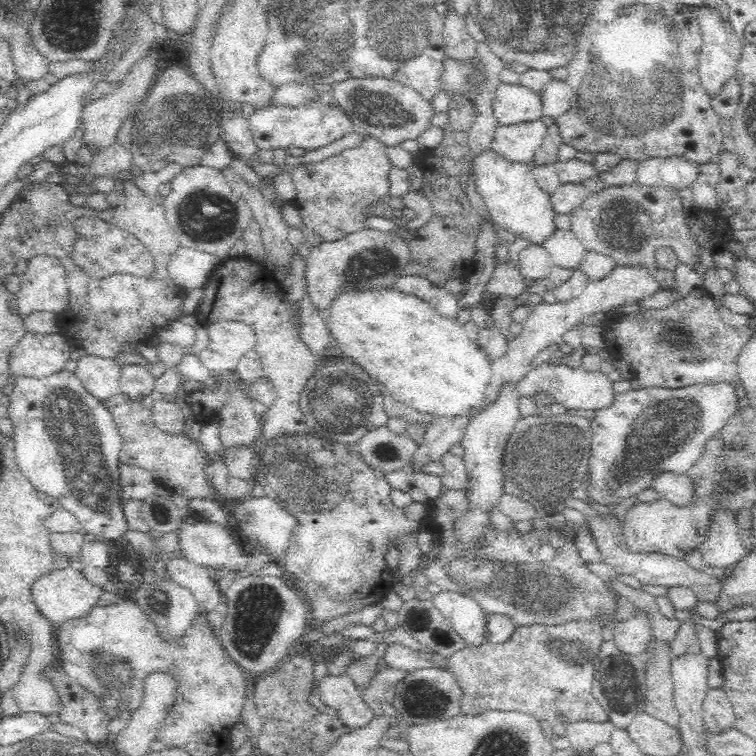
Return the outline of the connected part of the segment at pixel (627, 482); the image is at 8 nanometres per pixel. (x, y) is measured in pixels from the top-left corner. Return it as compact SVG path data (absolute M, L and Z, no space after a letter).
M716 383L692 385L674 391L663 388L630 389L617 393L611 407L596 411L591 423L591 448L588 453L588 469L592 472L594 486L587 488L590 498L600 505L619 504L623 499L637 496L644 488L651 487L652 476L661 471L685 474L704 453L704 444L724 426L724 420L739 410L737 385Z

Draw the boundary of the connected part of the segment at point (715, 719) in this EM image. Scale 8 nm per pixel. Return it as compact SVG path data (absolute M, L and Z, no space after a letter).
M708 689L702 704L706 730L712 735L722 735L735 724L733 706L722 689Z

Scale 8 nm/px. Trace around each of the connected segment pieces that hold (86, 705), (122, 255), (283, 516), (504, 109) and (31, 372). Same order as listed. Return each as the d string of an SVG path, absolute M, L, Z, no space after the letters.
M63 670L52 671L51 677L61 698L62 708L58 714L61 722L80 728L91 743L108 742L106 728L110 720L100 713L96 699Z
M79 216L72 220L68 227L72 229L72 236L64 255L72 261L76 269L89 278L104 280L114 274L148 278L155 271L148 249L123 228L96 216Z
M250 496L241 500L231 517L242 527L247 542L258 541L258 543L262 543L269 554L279 560L287 555L293 538L292 534L294 534L296 526L300 524L300 520L290 511L287 511L285 506L278 505L267 496L263 498Z
M501 82L493 96L493 113L500 125L538 122L544 115L543 97L520 83Z
M59 332L51 335L26 333L12 351L12 376L44 377L61 372L70 359L72 347Z

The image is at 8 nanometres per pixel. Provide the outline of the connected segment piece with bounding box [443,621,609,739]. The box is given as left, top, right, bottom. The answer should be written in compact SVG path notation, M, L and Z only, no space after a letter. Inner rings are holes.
M574 621L556 626L530 625L518 627L512 638L505 643L486 643L483 647L464 647L450 656L444 657L444 667L448 669L457 680L457 686L464 689L462 699L462 712L468 714L484 714L486 711L516 710L540 719L544 734L549 739L553 735L564 735L564 726L567 721L590 721L605 723L609 720L606 711L595 699L591 688L595 683L595 667L599 658L599 652L603 646L602 630L596 623L584 623ZM560 640L560 642L586 642L586 662L564 662L562 658L554 656L550 652L548 642Z

